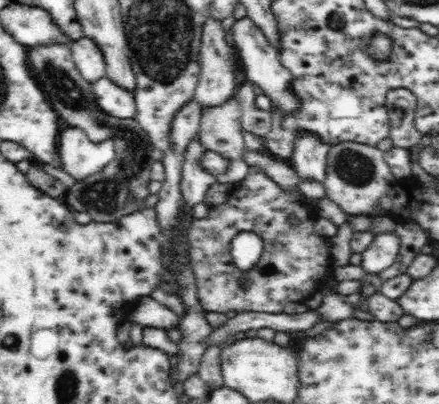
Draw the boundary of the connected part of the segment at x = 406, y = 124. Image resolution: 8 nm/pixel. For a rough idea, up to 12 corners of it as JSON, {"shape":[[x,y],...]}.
{"shape":[[391,89],[385,109],[394,147],[412,149],[422,134],[414,116],[415,95]]}

